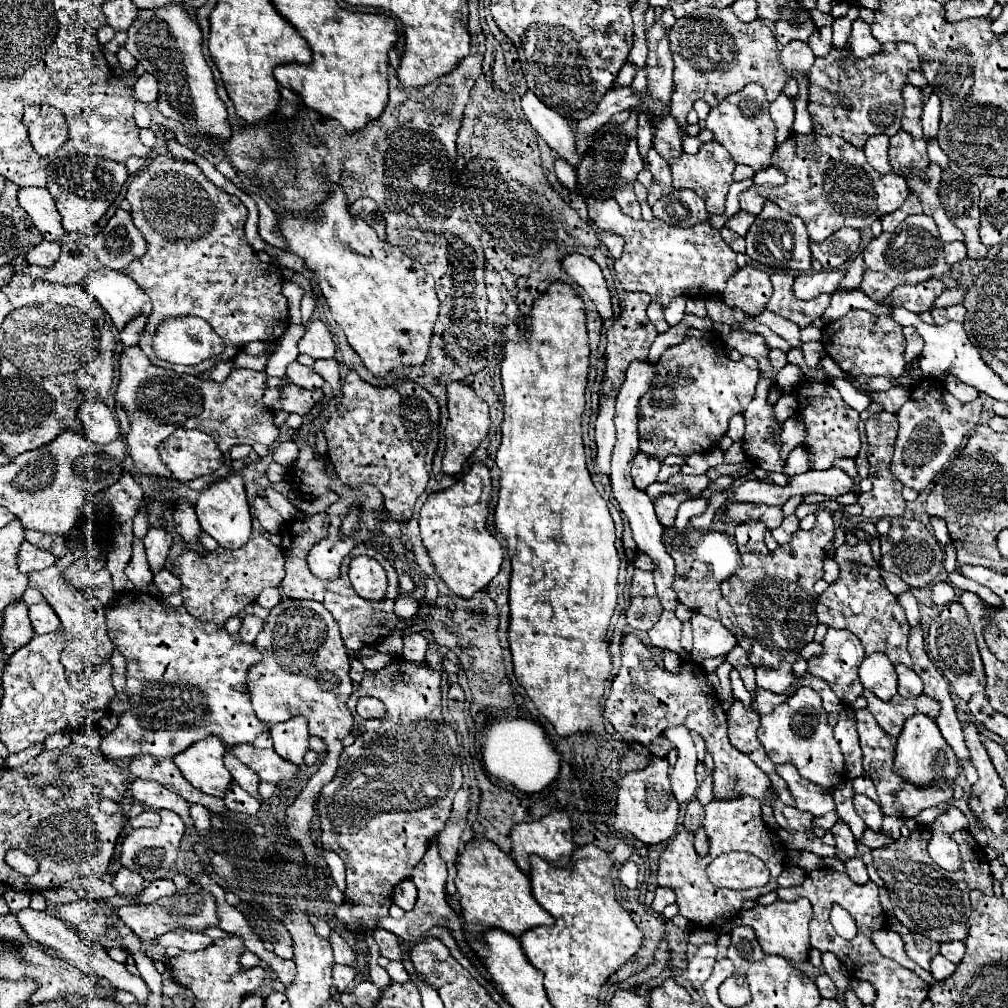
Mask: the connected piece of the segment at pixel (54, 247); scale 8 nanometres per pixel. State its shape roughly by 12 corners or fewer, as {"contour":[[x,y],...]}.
{"contour":[[47,240],[33,246],[25,256],[29,264],[53,266],[59,244]]}

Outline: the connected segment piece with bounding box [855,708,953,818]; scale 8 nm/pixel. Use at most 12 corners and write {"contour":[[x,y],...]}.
{"contour":[[855,710],[863,770],[885,816],[951,800],[953,782],[915,788],[893,772],[895,738]]}

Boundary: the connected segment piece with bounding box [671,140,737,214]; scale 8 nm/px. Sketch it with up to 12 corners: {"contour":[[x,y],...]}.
{"contour":[[715,140],[671,162],[673,186],[691,188],[709,214],[725,212],[733,158]]}

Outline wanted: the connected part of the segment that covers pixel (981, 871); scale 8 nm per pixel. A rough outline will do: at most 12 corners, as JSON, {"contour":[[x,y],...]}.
{"contour":[[925,826],[871,850],[895,918],[935,942],[965,940],[969,892],[989,864],[937,868]]}

